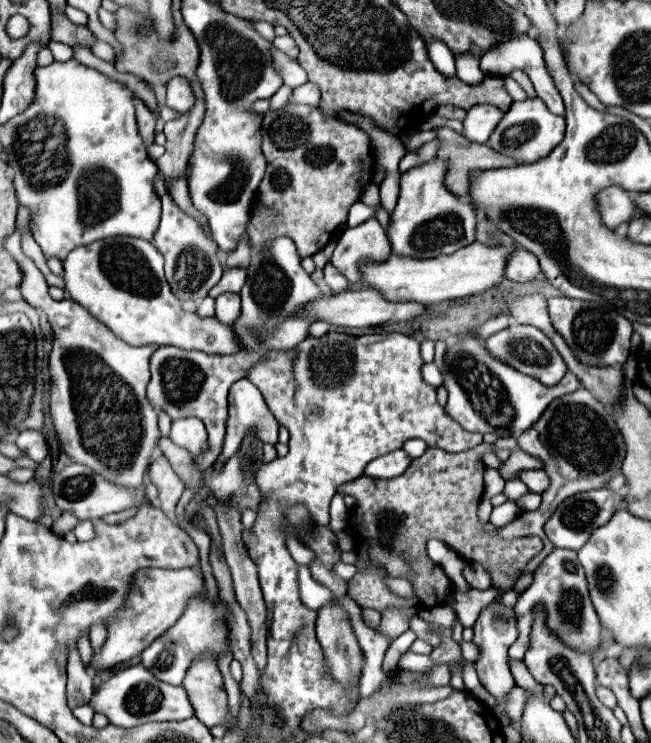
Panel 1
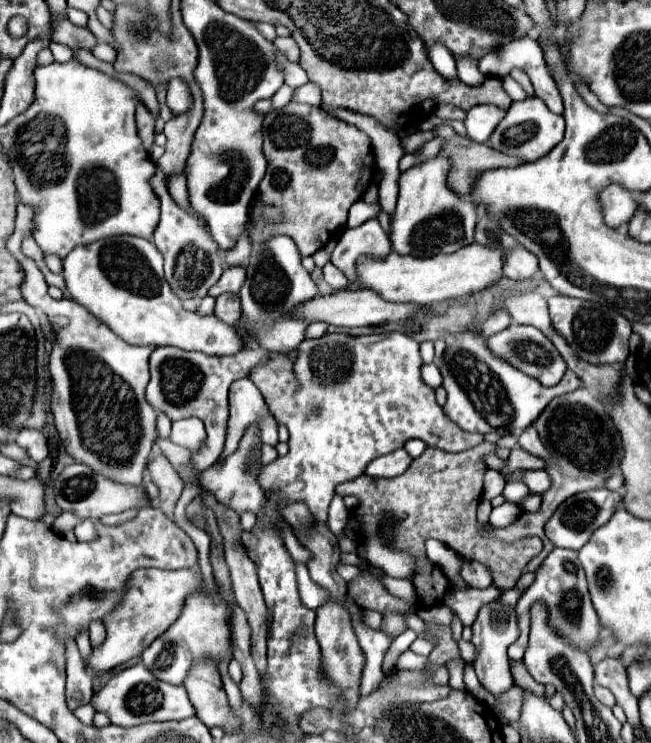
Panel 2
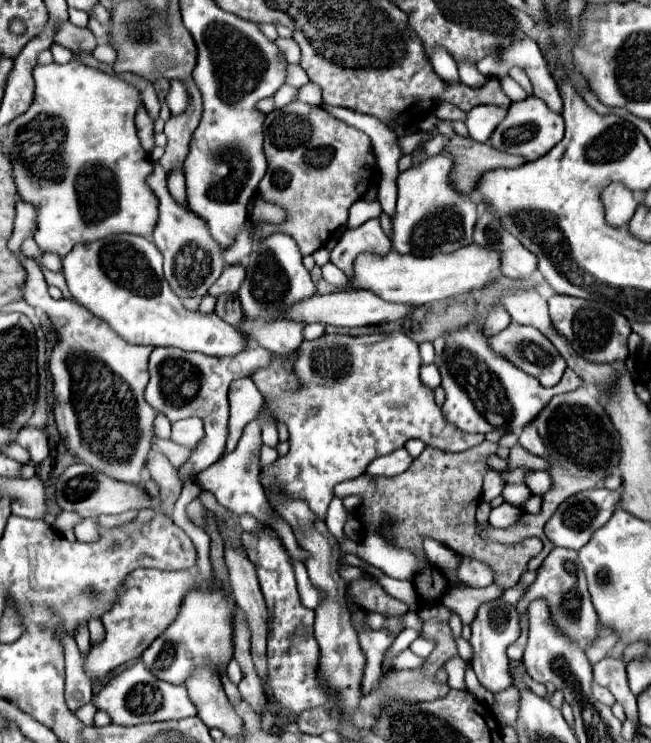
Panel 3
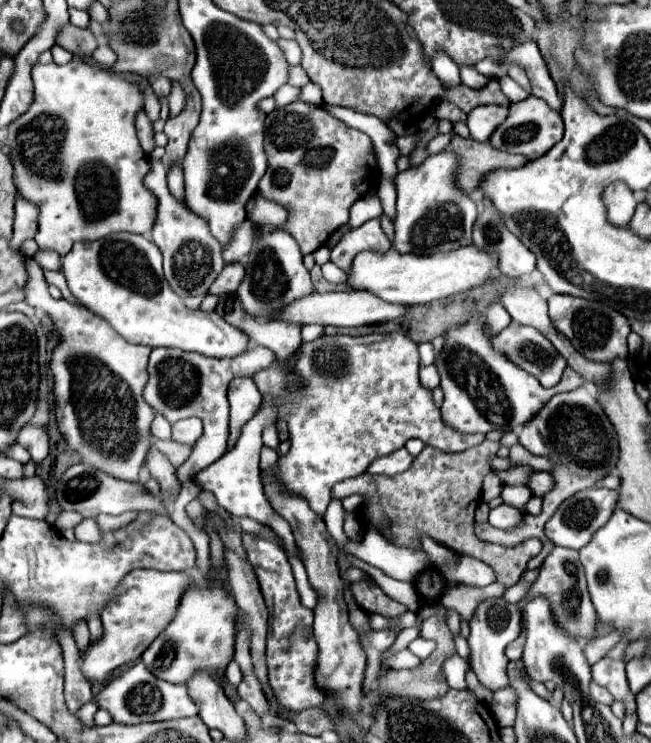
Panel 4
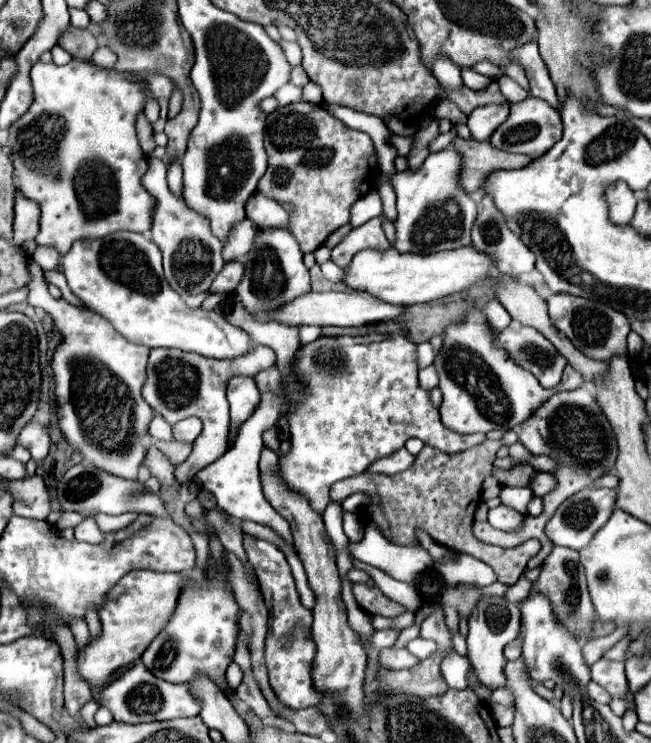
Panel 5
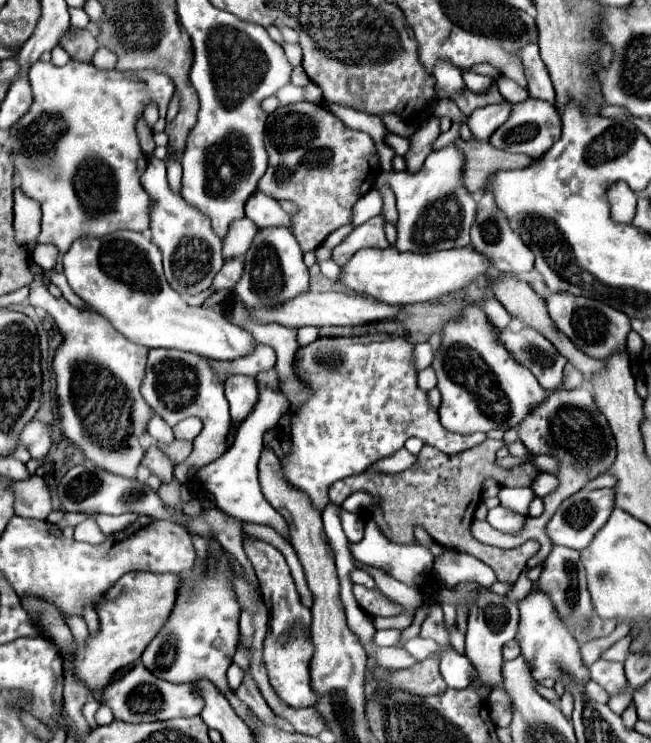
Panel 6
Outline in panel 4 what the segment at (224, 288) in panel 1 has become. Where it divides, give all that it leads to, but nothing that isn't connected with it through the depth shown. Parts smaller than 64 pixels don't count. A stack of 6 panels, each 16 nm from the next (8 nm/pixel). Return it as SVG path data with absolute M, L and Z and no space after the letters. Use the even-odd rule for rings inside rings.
M226 264L222 274L218 276L218 280L212 284L212 288L208 292L214 296L226 294L226 292L234 294L238 290L242 278L244 278L244 266L242 264Z

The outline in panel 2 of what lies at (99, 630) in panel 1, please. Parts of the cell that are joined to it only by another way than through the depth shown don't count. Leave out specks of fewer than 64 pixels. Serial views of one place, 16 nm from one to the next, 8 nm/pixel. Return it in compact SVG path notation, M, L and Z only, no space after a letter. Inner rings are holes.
M100 622L90 624L90 642L92 642L92 646L98 648L100 642L104 642L104 638L106 638L106 628L104 628L104 624L100 624Z

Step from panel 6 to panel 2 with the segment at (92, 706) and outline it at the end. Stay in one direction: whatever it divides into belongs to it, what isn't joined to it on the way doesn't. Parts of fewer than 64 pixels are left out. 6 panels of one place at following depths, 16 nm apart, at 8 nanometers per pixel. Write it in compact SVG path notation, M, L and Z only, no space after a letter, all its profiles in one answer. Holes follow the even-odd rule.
M86 704L86 706L80 706L80 708L76 708L74 710L74 716L82 722L82 724L88 724L88 726L92 726L92 718L94 718L94 708L90 706L90 704Z

